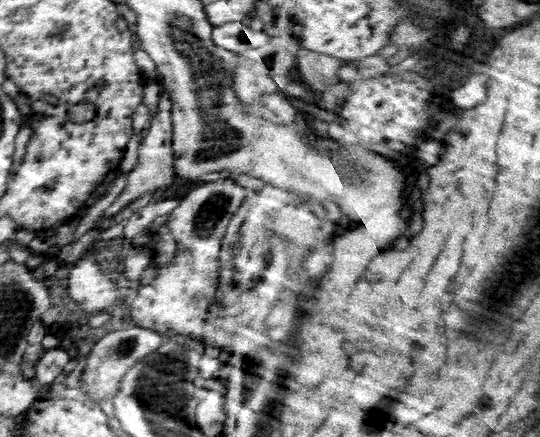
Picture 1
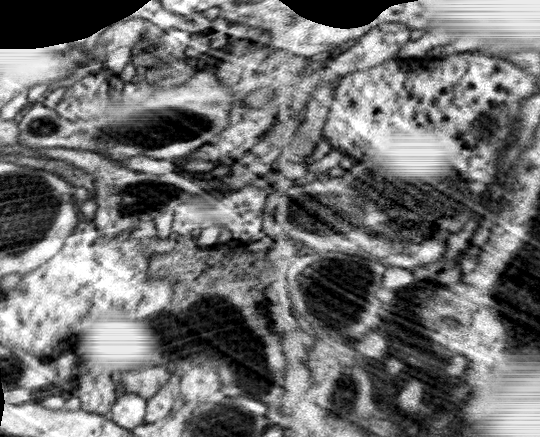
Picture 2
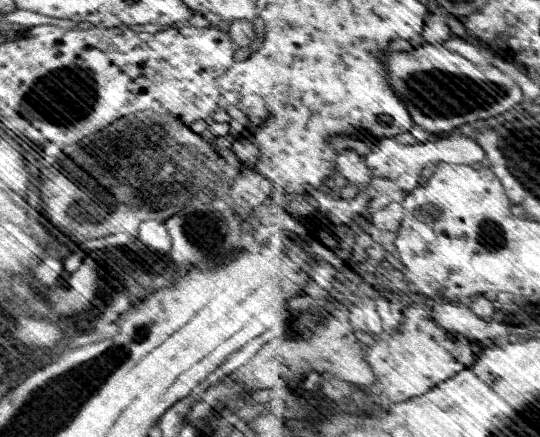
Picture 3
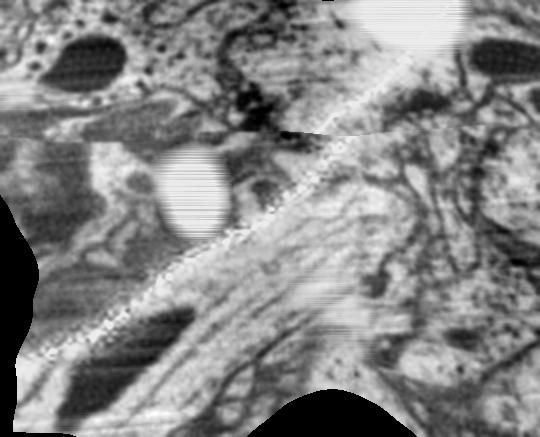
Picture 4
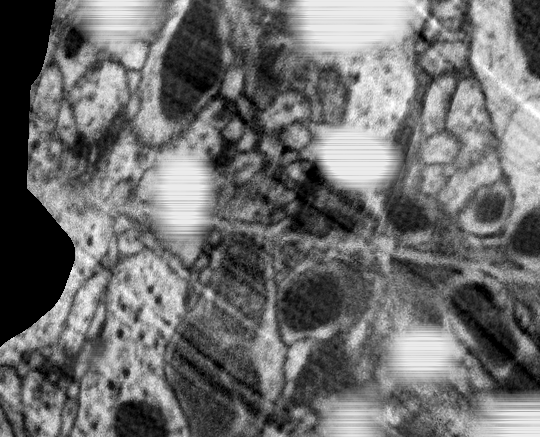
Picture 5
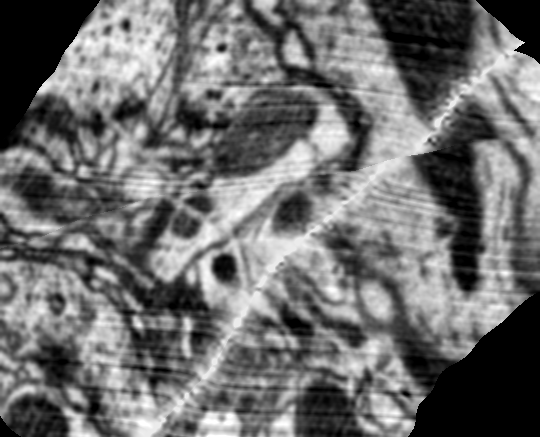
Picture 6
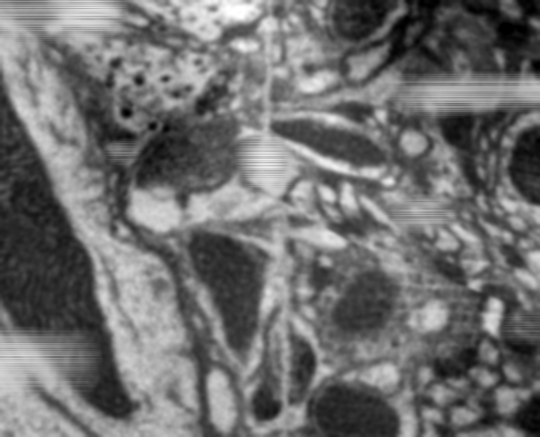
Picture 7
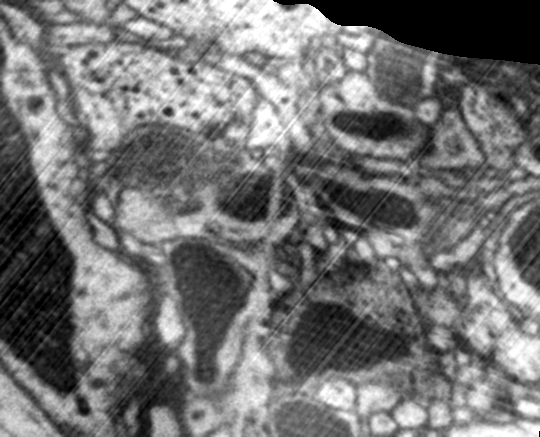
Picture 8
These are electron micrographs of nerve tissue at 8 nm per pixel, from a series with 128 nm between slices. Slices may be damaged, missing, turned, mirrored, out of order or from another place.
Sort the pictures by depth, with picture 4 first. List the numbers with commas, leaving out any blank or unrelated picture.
4, 3, 5, 2, 8, 7, 6, 1

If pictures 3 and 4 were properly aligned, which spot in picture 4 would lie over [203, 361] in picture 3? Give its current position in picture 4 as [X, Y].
[281, 319]

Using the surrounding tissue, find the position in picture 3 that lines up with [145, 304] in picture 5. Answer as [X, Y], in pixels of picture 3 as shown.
[188, 73]

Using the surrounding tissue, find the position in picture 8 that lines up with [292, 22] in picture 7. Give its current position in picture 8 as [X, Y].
[322, 71]

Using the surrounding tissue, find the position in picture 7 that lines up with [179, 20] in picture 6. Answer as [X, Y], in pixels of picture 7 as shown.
[159, 22]

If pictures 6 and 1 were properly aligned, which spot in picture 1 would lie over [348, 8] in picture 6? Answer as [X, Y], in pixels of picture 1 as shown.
[512, 166]

